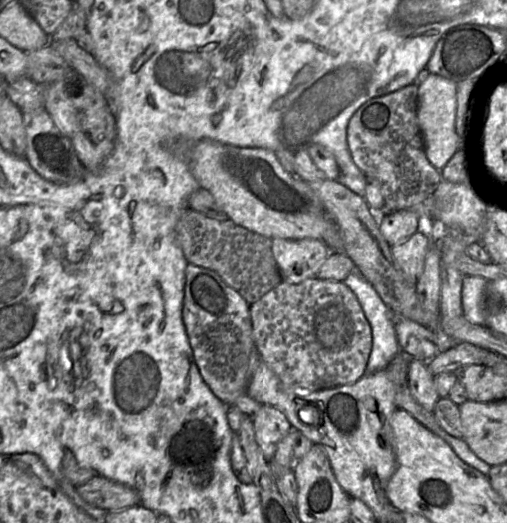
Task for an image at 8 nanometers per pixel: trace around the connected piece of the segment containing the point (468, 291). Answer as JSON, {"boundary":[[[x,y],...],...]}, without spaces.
{"boundary":[[[466,275],[462,284],[462,310],[464,317],[477,325],[485,325],[484,293],[489,281],[478,275]]]}

